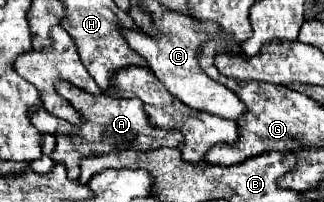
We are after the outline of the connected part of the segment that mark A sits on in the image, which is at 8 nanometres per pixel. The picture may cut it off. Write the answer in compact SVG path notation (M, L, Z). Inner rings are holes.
M57 82L57 92L69 100L69 104L83 114L83 124L79 126L77 136L57 136L57 148L53 150L53 162L61 162L67 166L67 178L79 182L79 164L85 156L101 156L121 150L157 150L161 146L181 148L185 136L179 130L153 128L149 124L149 116L145 116L145 108L141 100L125 100L113 96L93 96L69 82Z

